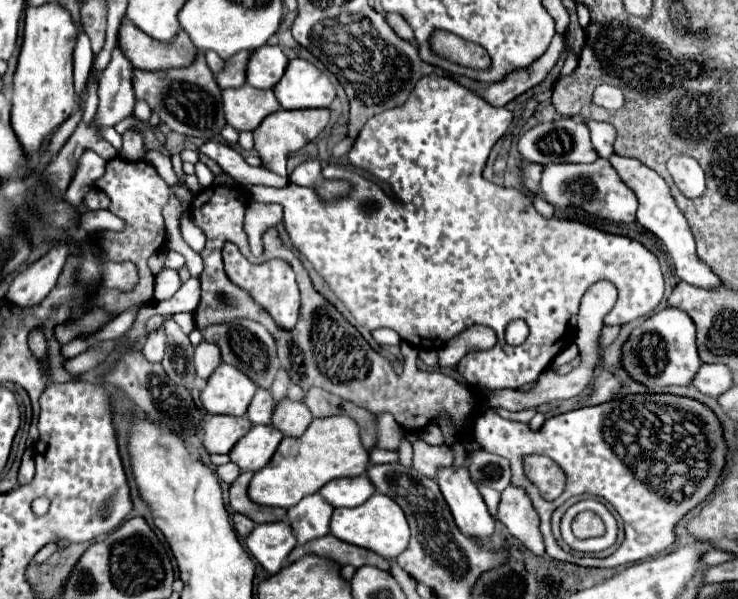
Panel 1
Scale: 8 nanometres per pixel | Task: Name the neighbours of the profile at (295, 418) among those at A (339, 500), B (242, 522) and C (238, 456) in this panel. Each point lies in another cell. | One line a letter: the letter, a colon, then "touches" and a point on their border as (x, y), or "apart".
A: apart
B: apart
C: touches (277, 429)

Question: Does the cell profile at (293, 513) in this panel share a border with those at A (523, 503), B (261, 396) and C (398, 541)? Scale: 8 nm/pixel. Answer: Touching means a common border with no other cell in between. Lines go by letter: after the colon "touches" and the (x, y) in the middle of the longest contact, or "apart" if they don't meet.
A: apart
B: apart
C: touches (329, 520)

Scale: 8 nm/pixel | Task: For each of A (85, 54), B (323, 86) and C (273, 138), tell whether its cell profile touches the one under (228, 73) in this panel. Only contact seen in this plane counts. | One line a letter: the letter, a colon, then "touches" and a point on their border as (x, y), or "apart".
A: apart
B: apart
C: apart

